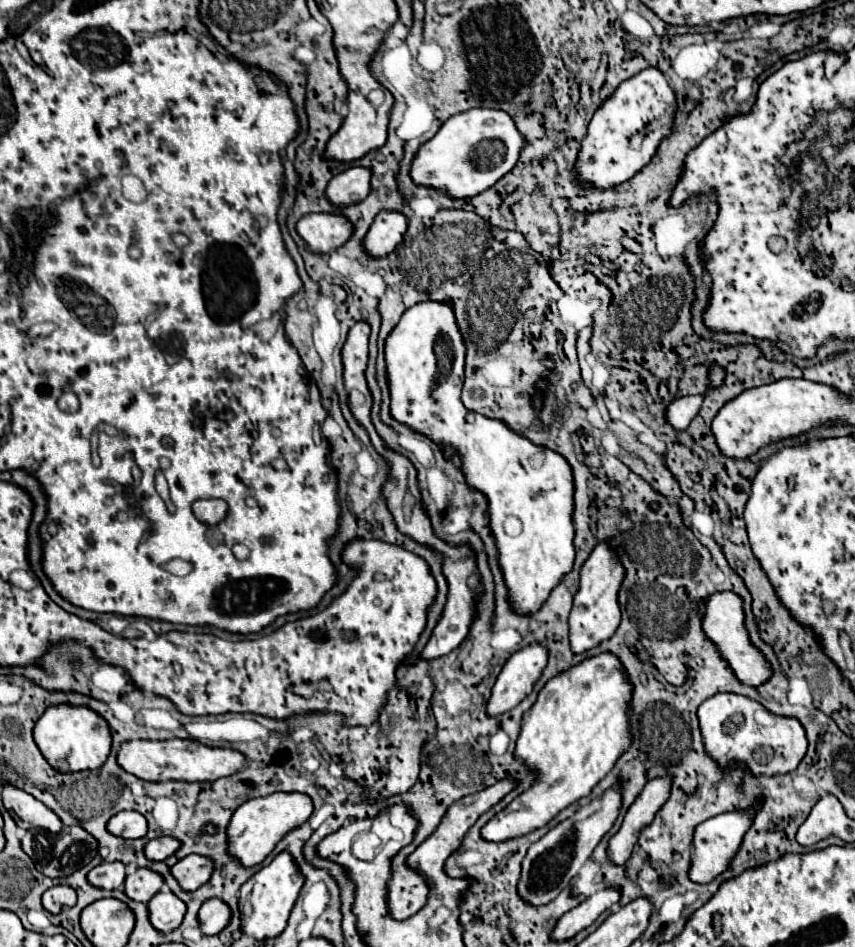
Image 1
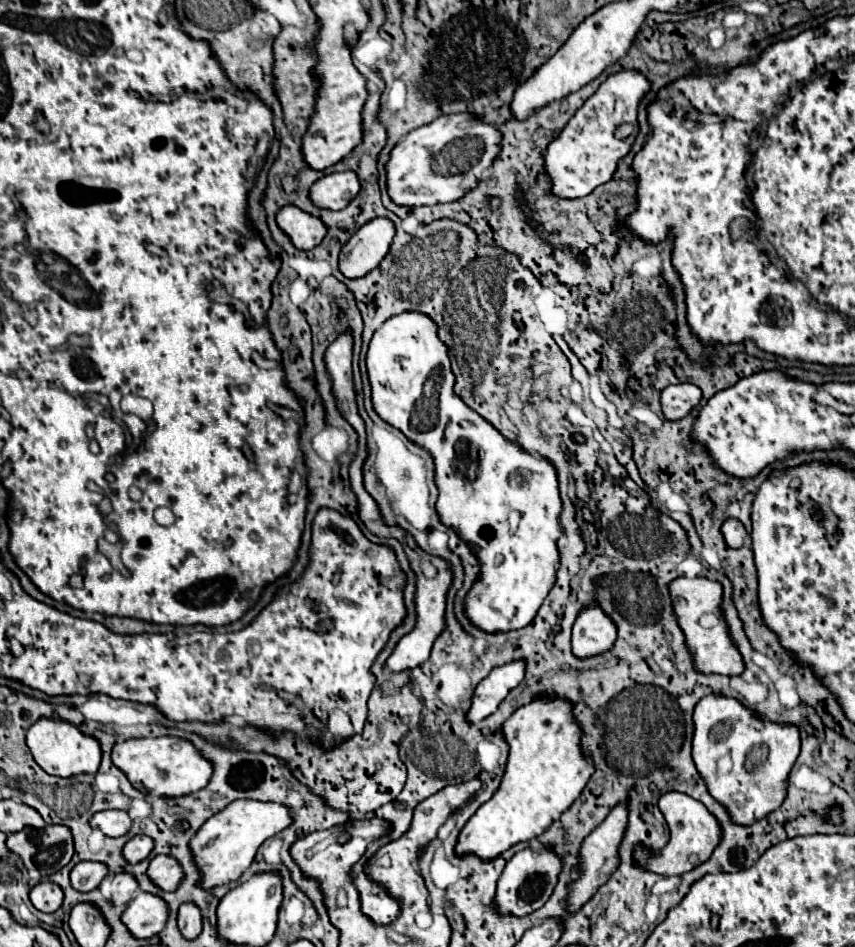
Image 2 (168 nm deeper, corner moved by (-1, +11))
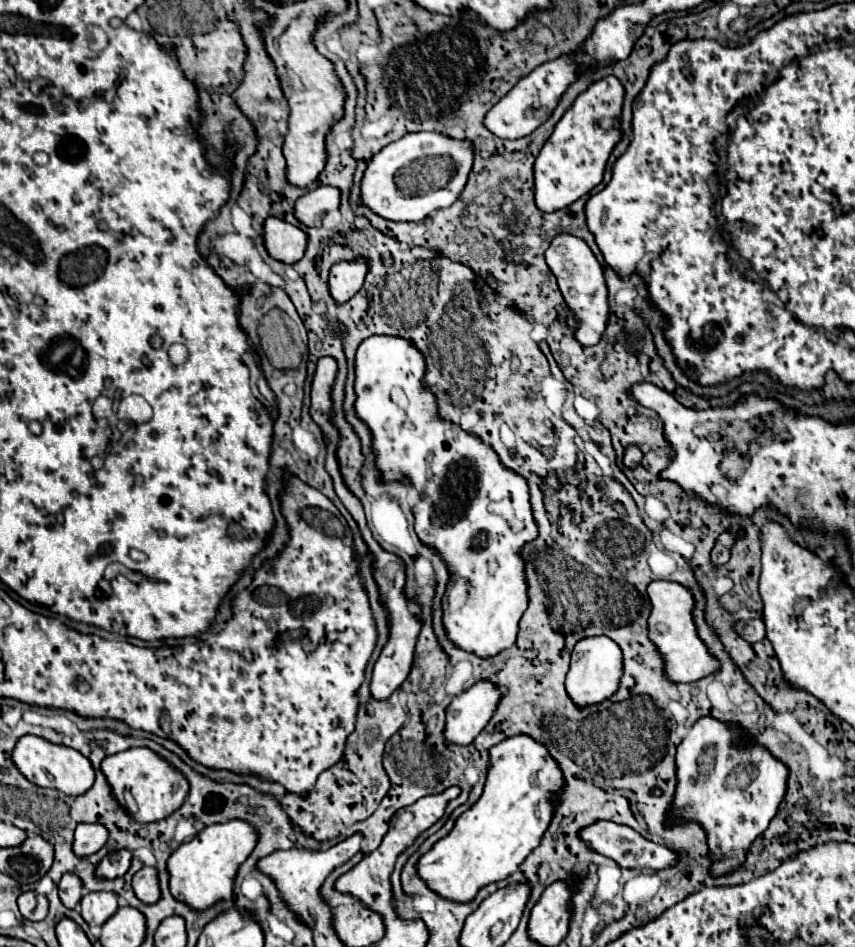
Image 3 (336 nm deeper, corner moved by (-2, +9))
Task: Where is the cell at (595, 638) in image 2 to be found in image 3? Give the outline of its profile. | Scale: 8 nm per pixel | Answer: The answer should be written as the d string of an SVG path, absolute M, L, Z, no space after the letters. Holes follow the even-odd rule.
M607 636L581 638L571 652L571 670L567 672L565 688L575 704L589 706L589 704L597 704L609 698L617 690L621 674L623 674L621 650L611 638Z

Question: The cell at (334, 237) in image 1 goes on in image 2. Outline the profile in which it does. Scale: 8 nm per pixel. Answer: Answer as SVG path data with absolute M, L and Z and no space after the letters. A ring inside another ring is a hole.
M296 206L280 208L276 214L276 224L290 238L290 242L304 252L318 246L322 242L322 236L326 236L326 226L322 220L302 212Z

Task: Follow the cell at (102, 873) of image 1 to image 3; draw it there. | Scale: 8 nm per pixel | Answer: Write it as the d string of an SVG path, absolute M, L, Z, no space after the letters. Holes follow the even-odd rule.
M67 872L61 880L59 880L59 896L61 902L67 908L77 908L81 902L81 890L83 890L83 880L77 874Z

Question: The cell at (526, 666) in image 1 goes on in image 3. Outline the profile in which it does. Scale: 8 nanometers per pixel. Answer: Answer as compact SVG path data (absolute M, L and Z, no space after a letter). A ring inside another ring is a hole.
M483 680L455 696L447 708L445 738L463 746L471 744L495 714L499 698L503 698L503 690Z

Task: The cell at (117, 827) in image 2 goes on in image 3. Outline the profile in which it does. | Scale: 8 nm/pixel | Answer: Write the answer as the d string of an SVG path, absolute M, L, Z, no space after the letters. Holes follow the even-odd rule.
M99 822L93 824L79 824L75 830L75 840L73 840L73 852L77 856L89 856L95 854L101 846L107 844L107 828L99 826Z

